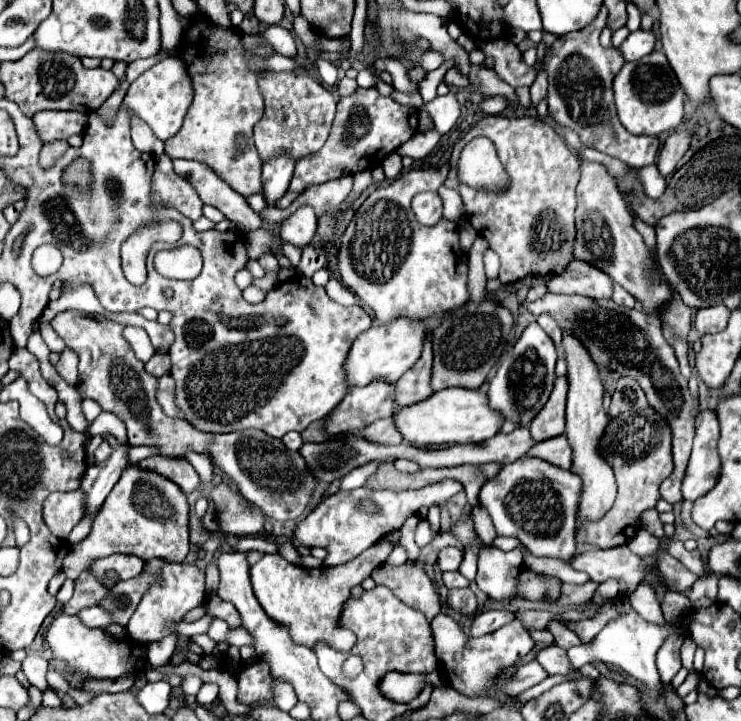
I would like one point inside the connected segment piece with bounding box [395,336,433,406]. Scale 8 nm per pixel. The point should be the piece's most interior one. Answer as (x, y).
(413, 387)

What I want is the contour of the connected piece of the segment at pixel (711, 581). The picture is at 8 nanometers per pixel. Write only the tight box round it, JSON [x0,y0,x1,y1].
[683,574,717,608]

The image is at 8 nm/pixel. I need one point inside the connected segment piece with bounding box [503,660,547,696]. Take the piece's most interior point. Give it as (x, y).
(527, 675)

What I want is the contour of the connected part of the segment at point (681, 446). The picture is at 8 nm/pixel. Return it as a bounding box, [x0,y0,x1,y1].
[525,292,695,504]

